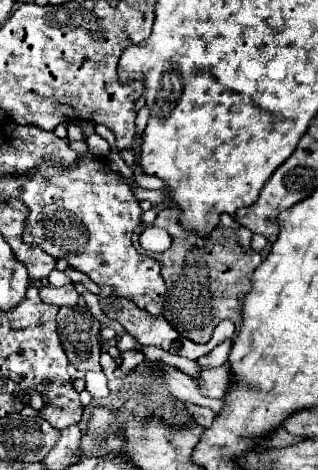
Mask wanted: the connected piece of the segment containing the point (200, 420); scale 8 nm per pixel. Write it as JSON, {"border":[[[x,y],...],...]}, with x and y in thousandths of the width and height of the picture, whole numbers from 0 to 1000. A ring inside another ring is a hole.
{"border":[[[582,860],[582,864],[607,877],[607,885],[619,889],[619,902],[632,902],[638,911],[664,911],[664,898],[676,894],[676,877],[664,877],[657,868],[626,868],[613,860]]]}

